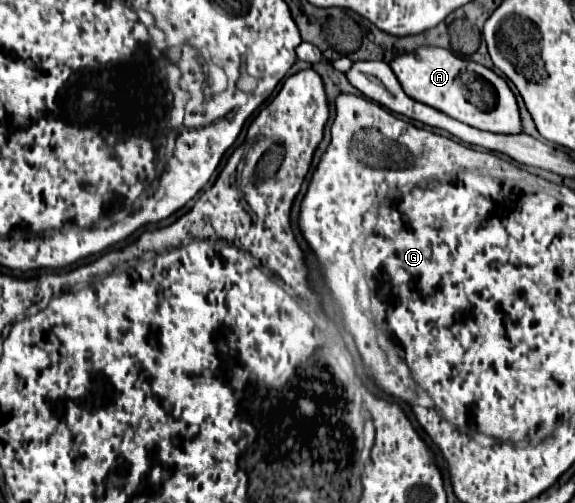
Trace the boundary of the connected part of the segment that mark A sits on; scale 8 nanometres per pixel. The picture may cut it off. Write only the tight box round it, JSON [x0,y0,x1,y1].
[390,46,522,134]

